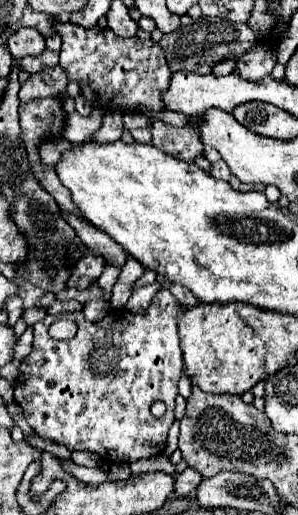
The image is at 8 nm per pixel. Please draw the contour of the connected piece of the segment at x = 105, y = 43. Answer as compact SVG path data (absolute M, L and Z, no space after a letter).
M56 24L56 32L62 36L60 66L68 74L68 80L80 84L80 94L94 108L108 106L118 114L154 110L160 112L162 92L168 90L172 70L166 64L164 50L154 40L140 40L138 36L120 38L108 26L82 28L78 24Z

